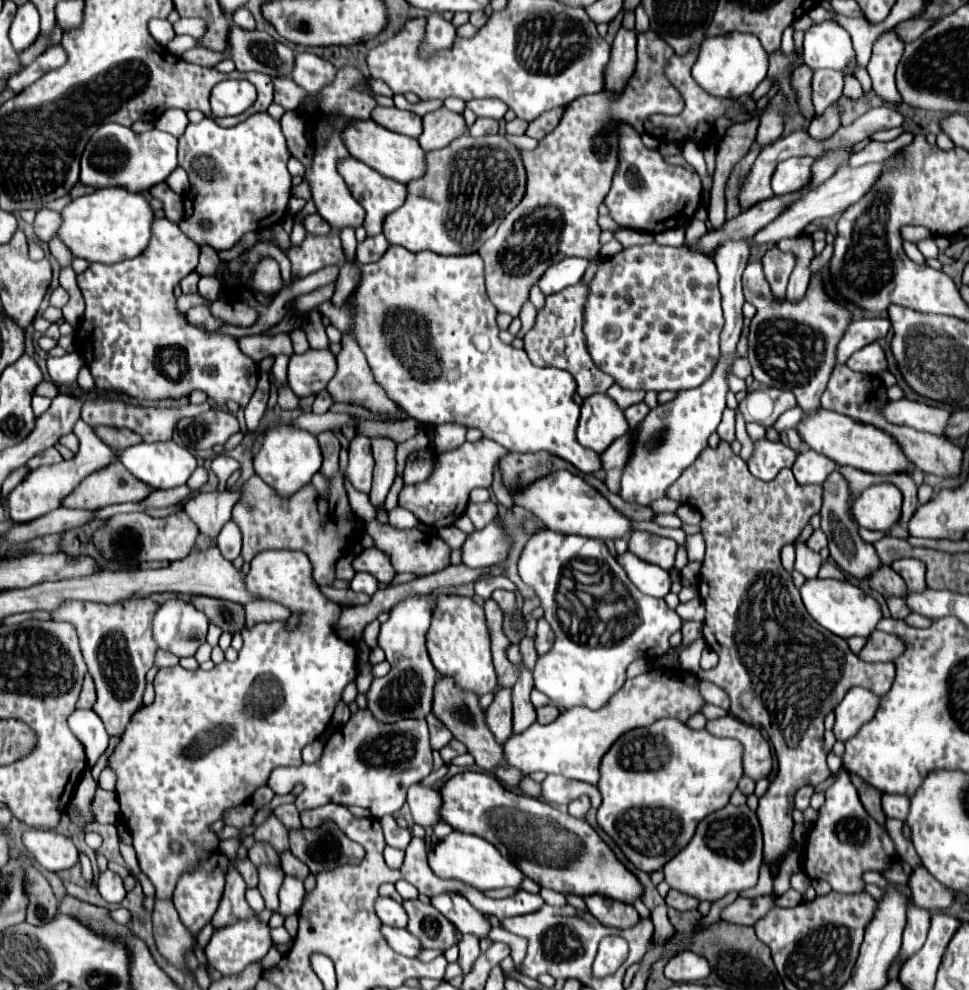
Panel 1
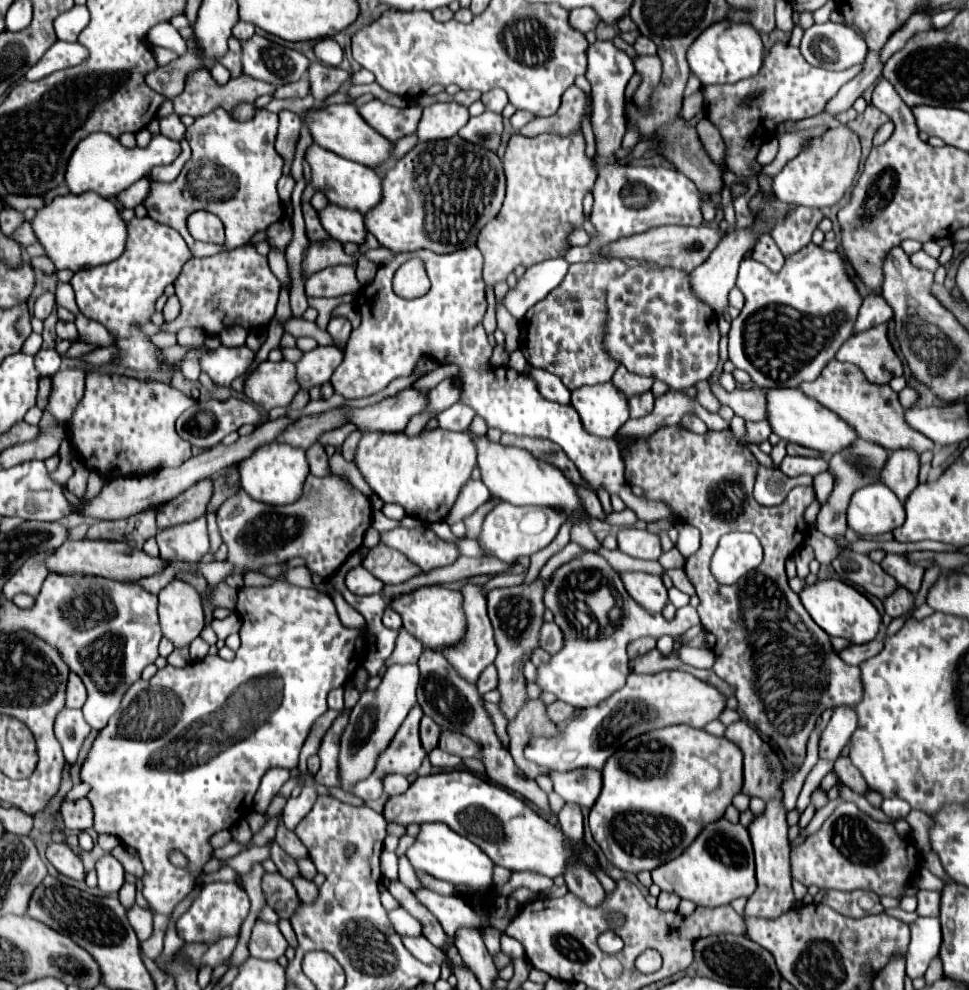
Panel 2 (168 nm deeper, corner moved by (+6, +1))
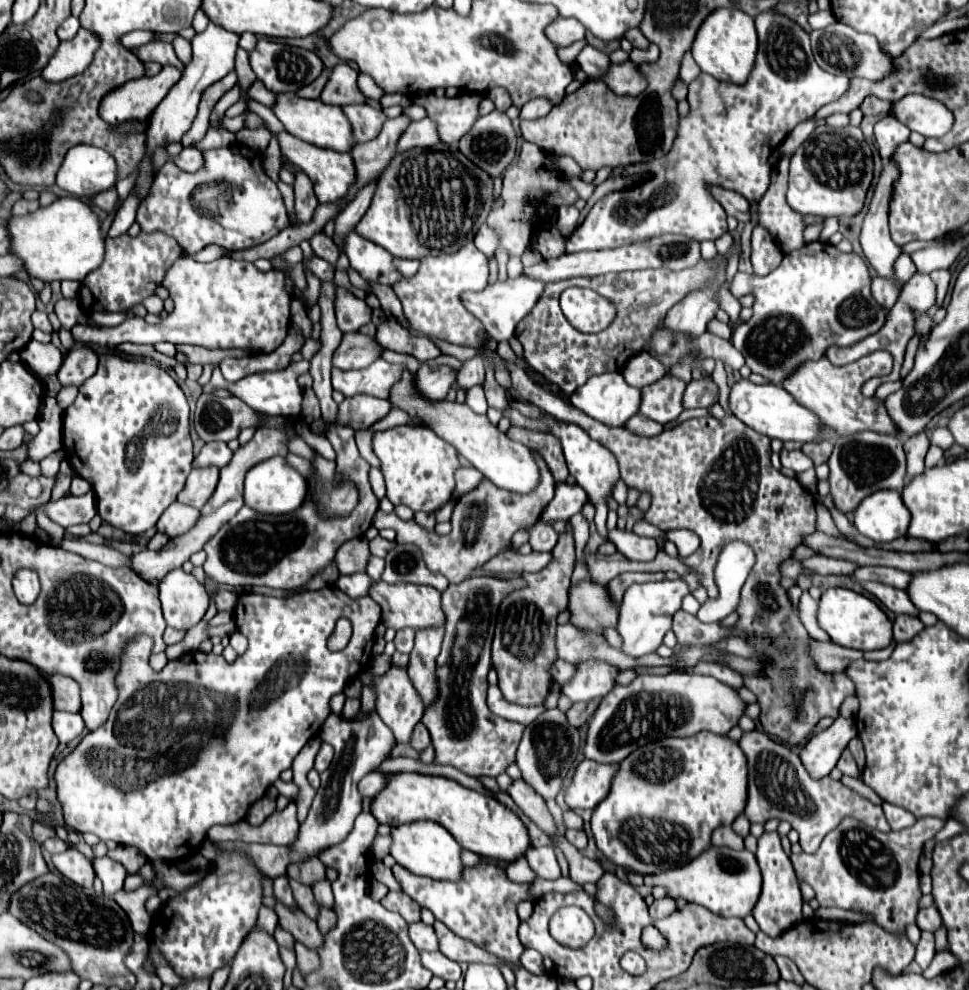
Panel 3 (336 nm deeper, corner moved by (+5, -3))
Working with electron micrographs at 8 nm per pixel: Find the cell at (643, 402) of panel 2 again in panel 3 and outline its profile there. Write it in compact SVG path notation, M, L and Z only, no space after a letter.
M667 375L665 379L649 385L649 389L643 389L639 413L663 425L675 421L683 411L681 409L683 389L685 389L683 381Z

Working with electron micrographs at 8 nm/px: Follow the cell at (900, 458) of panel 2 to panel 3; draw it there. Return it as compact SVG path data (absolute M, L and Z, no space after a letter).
M925 433L913 435L913 437L905 439L903 449L907 455L907 477L905 477L905 481L911 481L913 477L917 477L925 471L923 459L925 459L925 453L929 449L929 439Z

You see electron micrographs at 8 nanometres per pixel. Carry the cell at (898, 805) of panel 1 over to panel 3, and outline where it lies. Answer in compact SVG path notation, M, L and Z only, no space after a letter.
M883 803L883 811L885 811L887 823L891 825L893 831L905 829L905 827L915 823L915 817L909 811L905 811L903 807L897 807L897 805L891 805L891 803Z

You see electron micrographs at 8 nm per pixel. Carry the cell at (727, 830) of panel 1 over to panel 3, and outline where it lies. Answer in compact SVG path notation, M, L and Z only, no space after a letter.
M711 845L699 857L695 857L691 863L687 863L679 869L647 875L645 885L649 885L649 887L661 885L667 889L667 895L671 899L681 897L689 903L699 903L721 917L741 917L743 919L745 915L749 915L753 911L753 907L759 899L761 873L759 873L757 859L751 851L747 851L747 849L735 851L731 847Z

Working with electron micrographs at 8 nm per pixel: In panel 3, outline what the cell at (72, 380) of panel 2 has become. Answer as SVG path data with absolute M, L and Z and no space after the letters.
M73 345L69 355L65 357L57 379L63 387L81 387L87 377L91 377L97 369L97 355L85 345Z

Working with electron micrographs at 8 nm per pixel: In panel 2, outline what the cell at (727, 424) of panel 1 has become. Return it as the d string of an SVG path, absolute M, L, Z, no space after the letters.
M698 381L698 383L694 385L694 389L696 389L696 399L698 399L698 403L704 405L708 411L718 413L720 403L718 403L718 399L712 395L712 391L710 391L710 387L708 387L708 381Z

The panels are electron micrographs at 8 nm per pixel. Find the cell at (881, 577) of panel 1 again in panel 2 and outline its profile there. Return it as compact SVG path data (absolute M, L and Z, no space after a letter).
M898 587L888 599L884 599L884 607L890 617L902 617L914 609L914 595Z

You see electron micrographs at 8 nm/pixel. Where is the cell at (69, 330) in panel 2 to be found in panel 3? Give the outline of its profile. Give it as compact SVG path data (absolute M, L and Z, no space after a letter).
M59 299L55 305L55 313L61 321L61 327L69 331L77 323L77 315L81 315L83 309L81 309L79 301L75 301L75 299Z

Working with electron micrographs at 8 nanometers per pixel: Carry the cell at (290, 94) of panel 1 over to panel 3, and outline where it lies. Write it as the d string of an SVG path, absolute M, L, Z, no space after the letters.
M327 69L313 81L313 83L309 83L309 85L305 85L305 87L301 87L295 95L297 97L307 97L307 99L319 99L319 95L321 95L321 89L323 89L323 85L325 85L325 81L327 81Z

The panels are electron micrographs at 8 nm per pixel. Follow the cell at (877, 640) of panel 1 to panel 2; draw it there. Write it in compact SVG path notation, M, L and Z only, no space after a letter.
M874 639L870 643L862 643L862 645L848 645L846 649L842 649L838 655L844 663L848 665L860 665L862 661L874 657L876 653L882 651L882 641Z

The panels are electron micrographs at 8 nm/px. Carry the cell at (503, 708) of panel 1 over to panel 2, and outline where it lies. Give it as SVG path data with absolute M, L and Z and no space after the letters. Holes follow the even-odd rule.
M536 577L532 583L528 583L528 587L516 585L516 587L498 587L488 591L488 615L494 627L494 639L498 645L498 655L496 655L496 669L498 669L498 691L502 693L502 703L500 709L504 711L504 715L508 719L516 717L516 713L520 711L520 705L524 705L524 701L528 699L526 693L526 677L522 673L524 663L532 657L534 649L540 647L540 625L544 623L544 589L548 587L548 579ZM524 617L528 617L528 625L524 625Z

